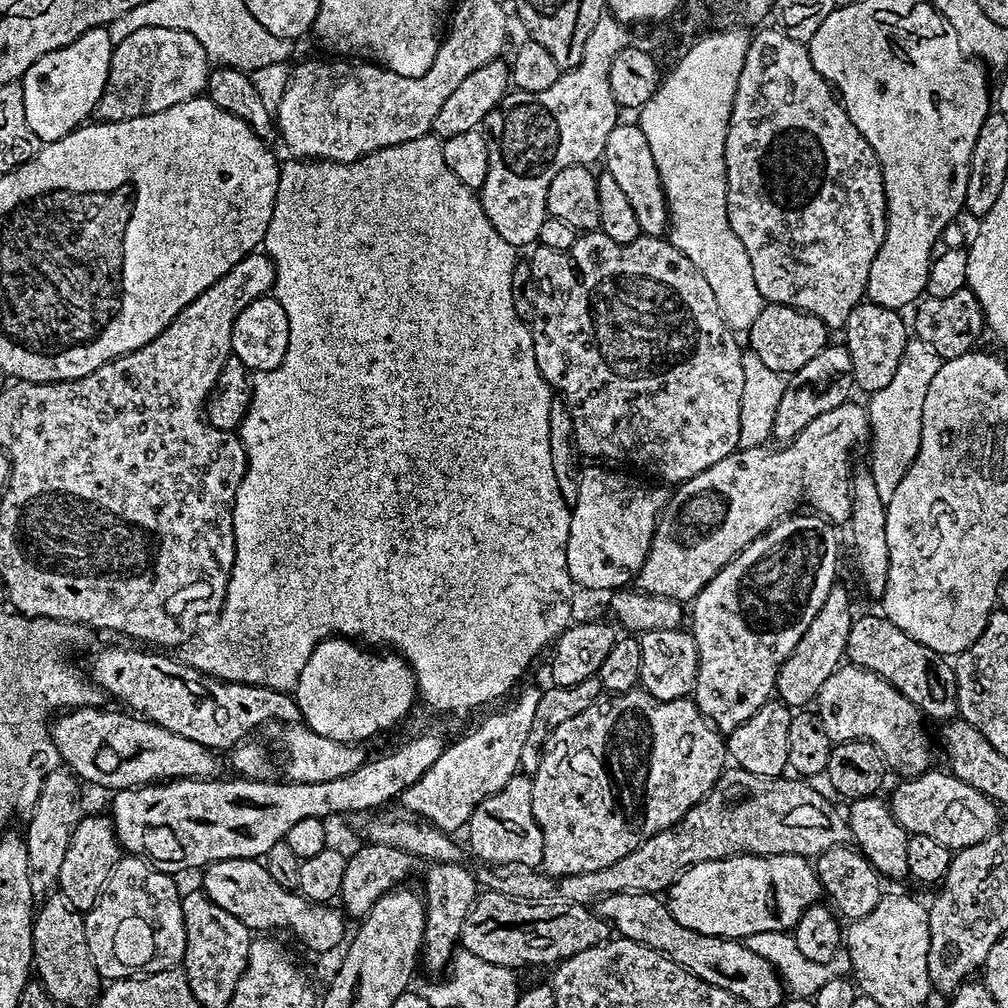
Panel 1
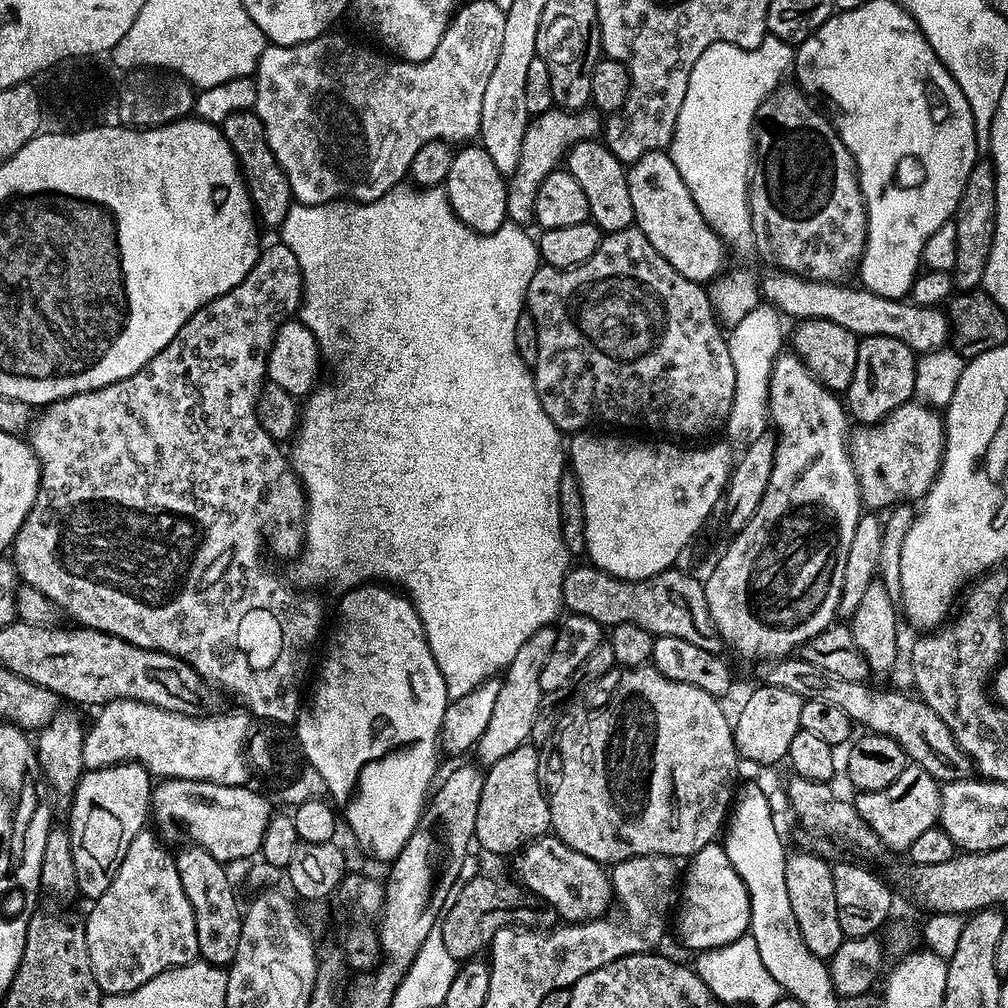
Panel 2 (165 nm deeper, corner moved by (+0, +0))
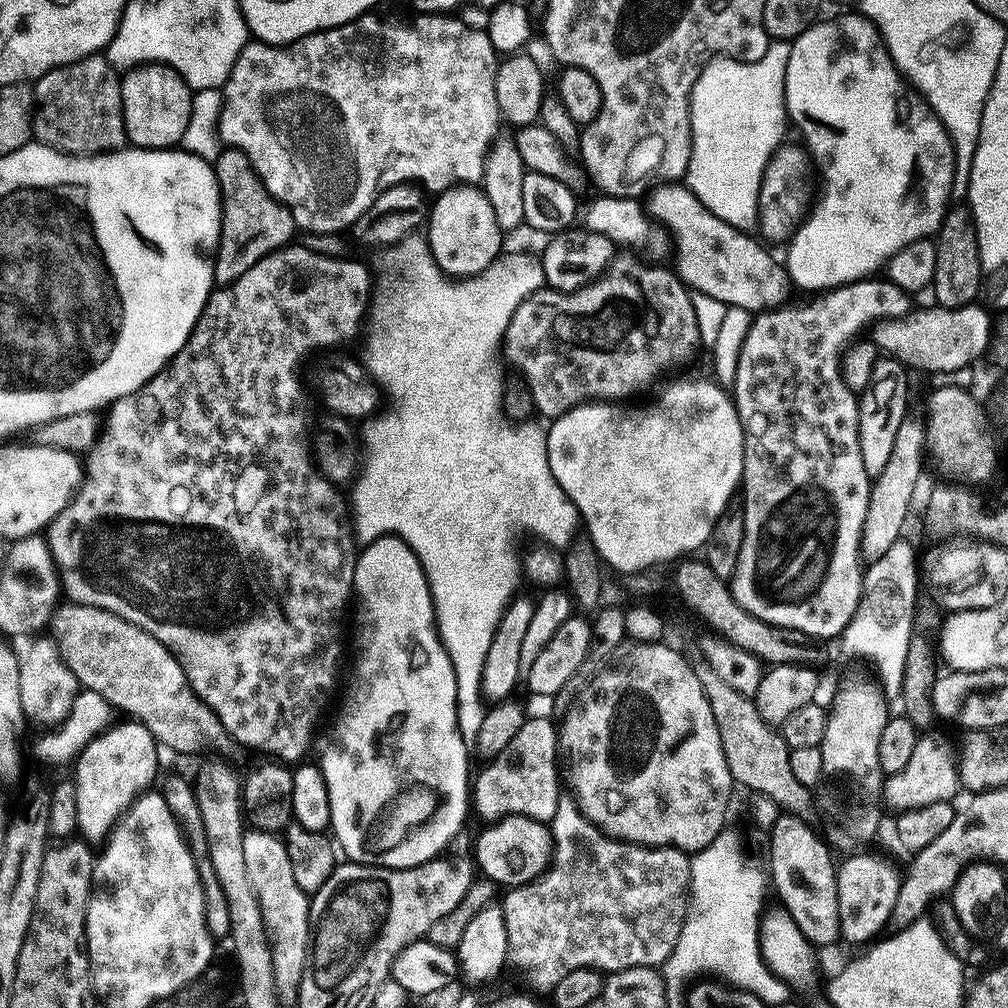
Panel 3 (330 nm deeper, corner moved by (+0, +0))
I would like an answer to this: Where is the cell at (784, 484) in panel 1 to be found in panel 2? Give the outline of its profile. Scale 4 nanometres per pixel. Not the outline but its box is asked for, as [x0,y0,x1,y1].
[848,402,944,510]

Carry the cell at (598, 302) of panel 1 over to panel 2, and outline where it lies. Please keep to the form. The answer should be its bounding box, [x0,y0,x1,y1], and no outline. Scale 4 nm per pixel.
[526,226,734,437]

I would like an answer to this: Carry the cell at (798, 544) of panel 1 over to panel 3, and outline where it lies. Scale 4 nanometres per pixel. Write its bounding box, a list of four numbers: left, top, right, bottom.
[730,278,914,638]

